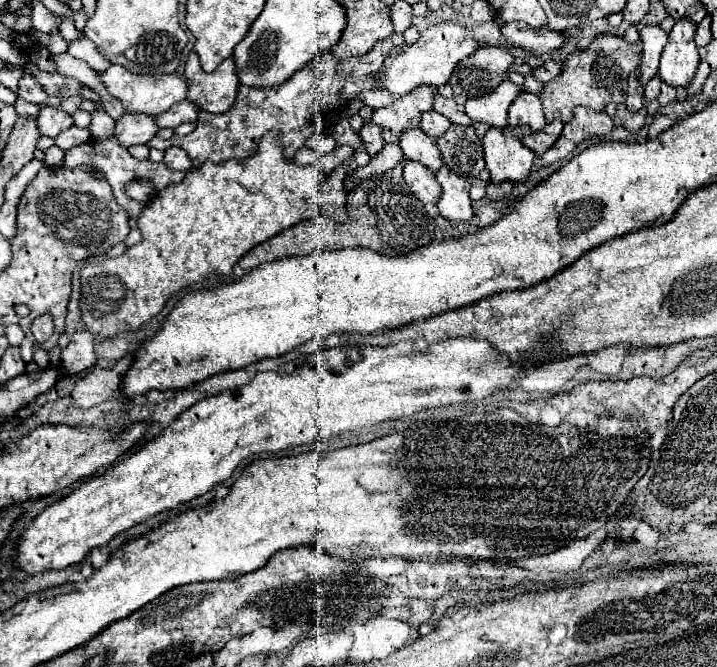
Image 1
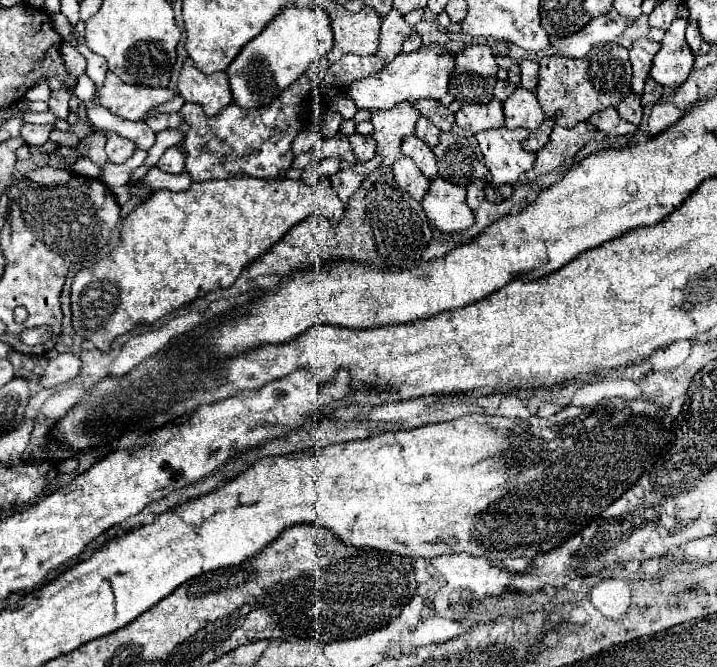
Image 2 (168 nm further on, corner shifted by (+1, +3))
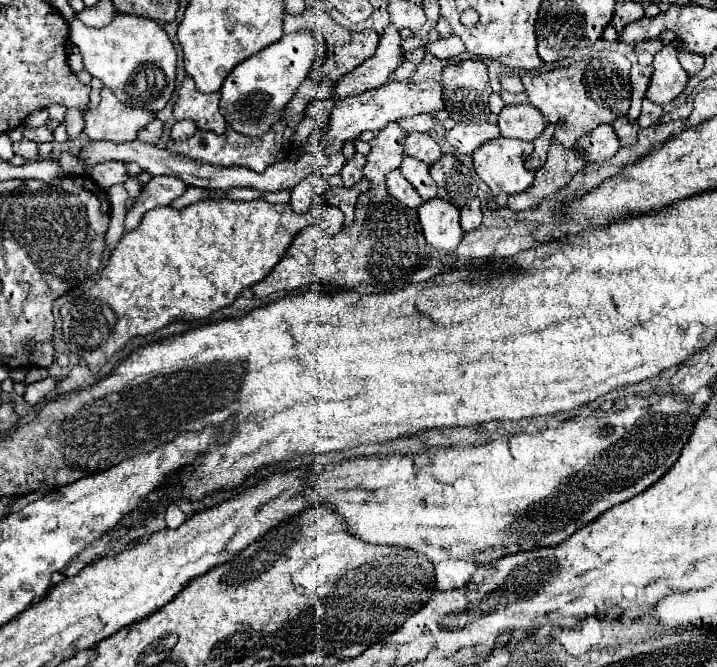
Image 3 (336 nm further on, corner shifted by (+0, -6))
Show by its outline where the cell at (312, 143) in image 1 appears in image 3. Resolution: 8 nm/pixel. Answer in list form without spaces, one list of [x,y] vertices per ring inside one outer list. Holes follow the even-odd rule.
[[[231,189],[225,193],[227,193],[227,199],[233,199],[233,201],[251,201],[261,197],[261,191],[257,189]]]

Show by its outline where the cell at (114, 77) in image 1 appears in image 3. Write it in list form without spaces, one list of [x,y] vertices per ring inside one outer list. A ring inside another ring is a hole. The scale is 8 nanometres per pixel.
[[[101,89],[101,101],[95,109],[89,109],[85,119],[83,133],[91,141],[113,141],[127,143],[137,139],[137,131],[143,129],[155,115],[149,111],[139,111],[119,103],[111,91]]]

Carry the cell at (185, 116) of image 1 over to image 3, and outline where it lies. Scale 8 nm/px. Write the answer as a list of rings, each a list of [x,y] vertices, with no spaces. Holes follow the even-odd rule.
[[[153,119],[147,127],[143,127],[139,133],[137,133],[137,139],[143,141],[143,143],[151,143],[155,145],[159,141],[159,137],[163,135],[163,125],[159,119]]]

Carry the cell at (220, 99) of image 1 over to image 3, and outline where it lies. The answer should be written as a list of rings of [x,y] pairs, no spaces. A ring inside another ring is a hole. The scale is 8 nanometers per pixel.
[[[185,77],[179,89],[179,97],[173,105],[173,117],[177,121],[181,119],[195,121],[199,131],[213,131],[217,135],[223,135],[227,129],[227,123],[219,113],[219,99],[221,99],[219,93],[205,95],[197,91],[193,79]]]

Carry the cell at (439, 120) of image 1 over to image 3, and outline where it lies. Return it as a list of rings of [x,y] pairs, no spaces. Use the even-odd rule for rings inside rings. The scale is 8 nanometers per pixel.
[[[413,133],[405,139],[405,155],[415,157],[427,165],[433,165],[441,157],[439,145],[427,133]]]

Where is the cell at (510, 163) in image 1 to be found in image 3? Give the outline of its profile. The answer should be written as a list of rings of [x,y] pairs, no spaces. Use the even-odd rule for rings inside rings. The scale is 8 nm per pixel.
[[[497,137],[497,139],[491,139],[489,143],[485,143],[483,147],[479,147],[473,153],[473,167],[475,167],[477,175],[489,185],[493,197],[497,197],[501,193],[507,193],[507,195],[523,193],[525,189],[531,187],[533,177],[535,177],[535,171],[529,171],[523,165],[523,161],[531,155],[531,151],[533,151],[533,143]]]

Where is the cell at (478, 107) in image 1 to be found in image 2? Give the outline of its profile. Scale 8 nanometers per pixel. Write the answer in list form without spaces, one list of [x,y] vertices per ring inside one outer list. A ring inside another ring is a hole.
[[[494,98],[488,104],[464,104],[456,112],[456,124],[470,130],[472,134],[478,134],[490,128],[502,128],[504,126],[502,102]]]

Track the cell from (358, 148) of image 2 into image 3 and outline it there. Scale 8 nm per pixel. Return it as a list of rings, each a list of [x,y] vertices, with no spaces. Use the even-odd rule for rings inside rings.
[[[355,153],[355,157],[347,163],[347,165],[343,165],[343,169],[341,169],[341,181],[343,181],[343,187],[353,187],[357,181],[361,181],[363,179],[363,165],[365,165],[365,157],[363,155],[359,155],[359,153]]]

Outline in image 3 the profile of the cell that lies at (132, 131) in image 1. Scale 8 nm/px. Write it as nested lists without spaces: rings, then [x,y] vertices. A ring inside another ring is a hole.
[[[107,161],[107,163],[99,163],[99,165],[91,167],[89,177],[91,177],[91,179],[93,179],[101,189],[109,189],[111,185],[125,183],[125,181],[127,181],[125,163],[121,163],[121,161]]]

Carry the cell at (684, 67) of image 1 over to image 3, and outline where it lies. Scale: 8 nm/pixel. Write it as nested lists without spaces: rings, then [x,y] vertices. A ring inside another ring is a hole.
[[[673,41],[653,57],[653,75],[645,97],[657,105],[665,105],[679,97],[689,81],[689,75],[677,61],[677,49],[679,43]]]

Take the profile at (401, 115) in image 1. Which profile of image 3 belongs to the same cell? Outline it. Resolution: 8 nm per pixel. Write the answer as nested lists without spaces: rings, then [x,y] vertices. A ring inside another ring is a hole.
[[[389,123],[375,135],[363,169],[363,177],[371,182],[371,187],[359,197],[355,221],[349,227],[343,227],[335,237],[325,235],[319,225],[309,225],[299,231],[285,257],[263,281],[253,285],[255,297],[267,299],[275,291],[293,291],[311,283],[337,285],[355,291],[363,291],[361,287],[371,287],[369,291],[391,291],[403,287],[409,277],[419,271],[427,259],[427,243],[423,239],[421,225],[417,223],[417,209],[413,208],[419,207],[423,201],[415,187],[409,185],[399,171],[404,156],[403,139],[405,133],[401,127],[397,127],[397,123]],[[397,199],[407,207],[403,207]],[[363,200],[369,200],[369,203],[363,205]]]

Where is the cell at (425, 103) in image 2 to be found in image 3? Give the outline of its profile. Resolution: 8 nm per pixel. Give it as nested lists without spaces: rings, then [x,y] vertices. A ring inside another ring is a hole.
[[[423,113],[423,115],[417,115],[415,119],[403,119],[397,125],[403,131],[407,131],[407,135],[411,135],[411,133],[427,133],[433,127],[433,123],[435,123],[435,117]]]

